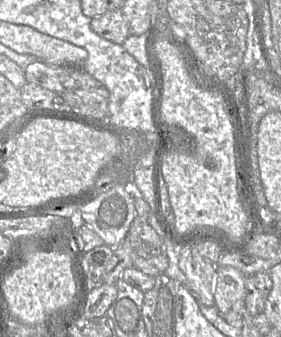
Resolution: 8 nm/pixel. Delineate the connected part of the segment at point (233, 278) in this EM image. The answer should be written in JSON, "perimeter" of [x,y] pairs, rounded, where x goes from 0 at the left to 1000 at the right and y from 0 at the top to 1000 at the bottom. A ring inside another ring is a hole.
{"perimeter":[[[772,789],[762,864],[765,908],[786,932],[808,929],[847,893],[872,884],[875,822],[826,789]]]}

